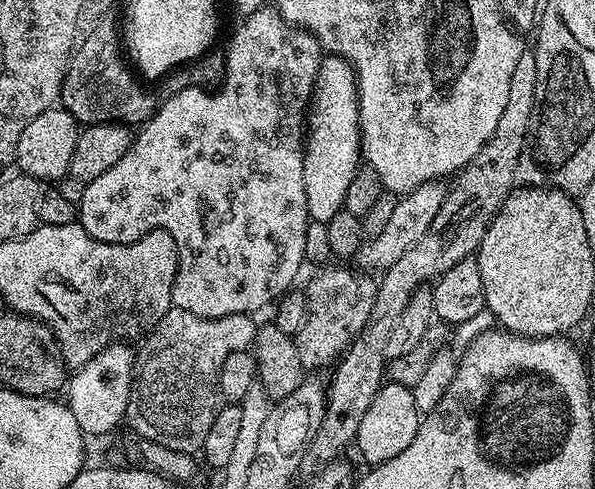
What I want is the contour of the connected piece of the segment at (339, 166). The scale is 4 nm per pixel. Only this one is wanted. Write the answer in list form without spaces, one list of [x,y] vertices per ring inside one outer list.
[[[339,55],[322,58],[313,82],[307,108],[307,130],[303,135],[303,189],[307,193],[309,218],[324,225],[345,205],[347,185],[362,166],[361,117],[357,104],[357,72],[352,63]]]

